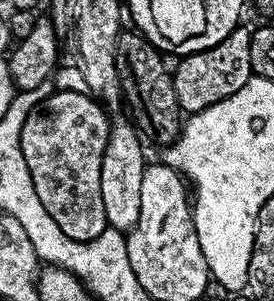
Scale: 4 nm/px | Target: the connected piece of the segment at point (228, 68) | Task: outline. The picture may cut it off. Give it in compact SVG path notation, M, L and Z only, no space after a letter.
M238 27L229 37L222 39L222 43L218 43L206 51L189 53L177 60L180 62L177 63L176 69L174 67L171 76L176 92L177 106L185 114L191 115L209 109L211 105L216 105L237 93L247 81L252 80L254 76L250 63L252 29L244 28Z

